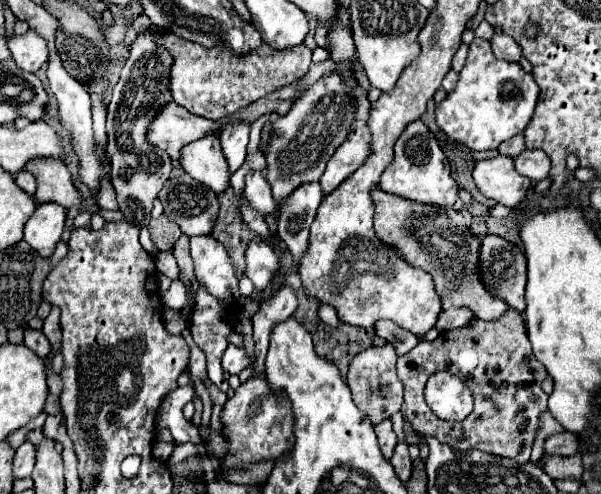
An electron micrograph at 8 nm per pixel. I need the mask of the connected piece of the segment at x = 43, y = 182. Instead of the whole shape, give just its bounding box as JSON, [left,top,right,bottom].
[25,158,83,210]

